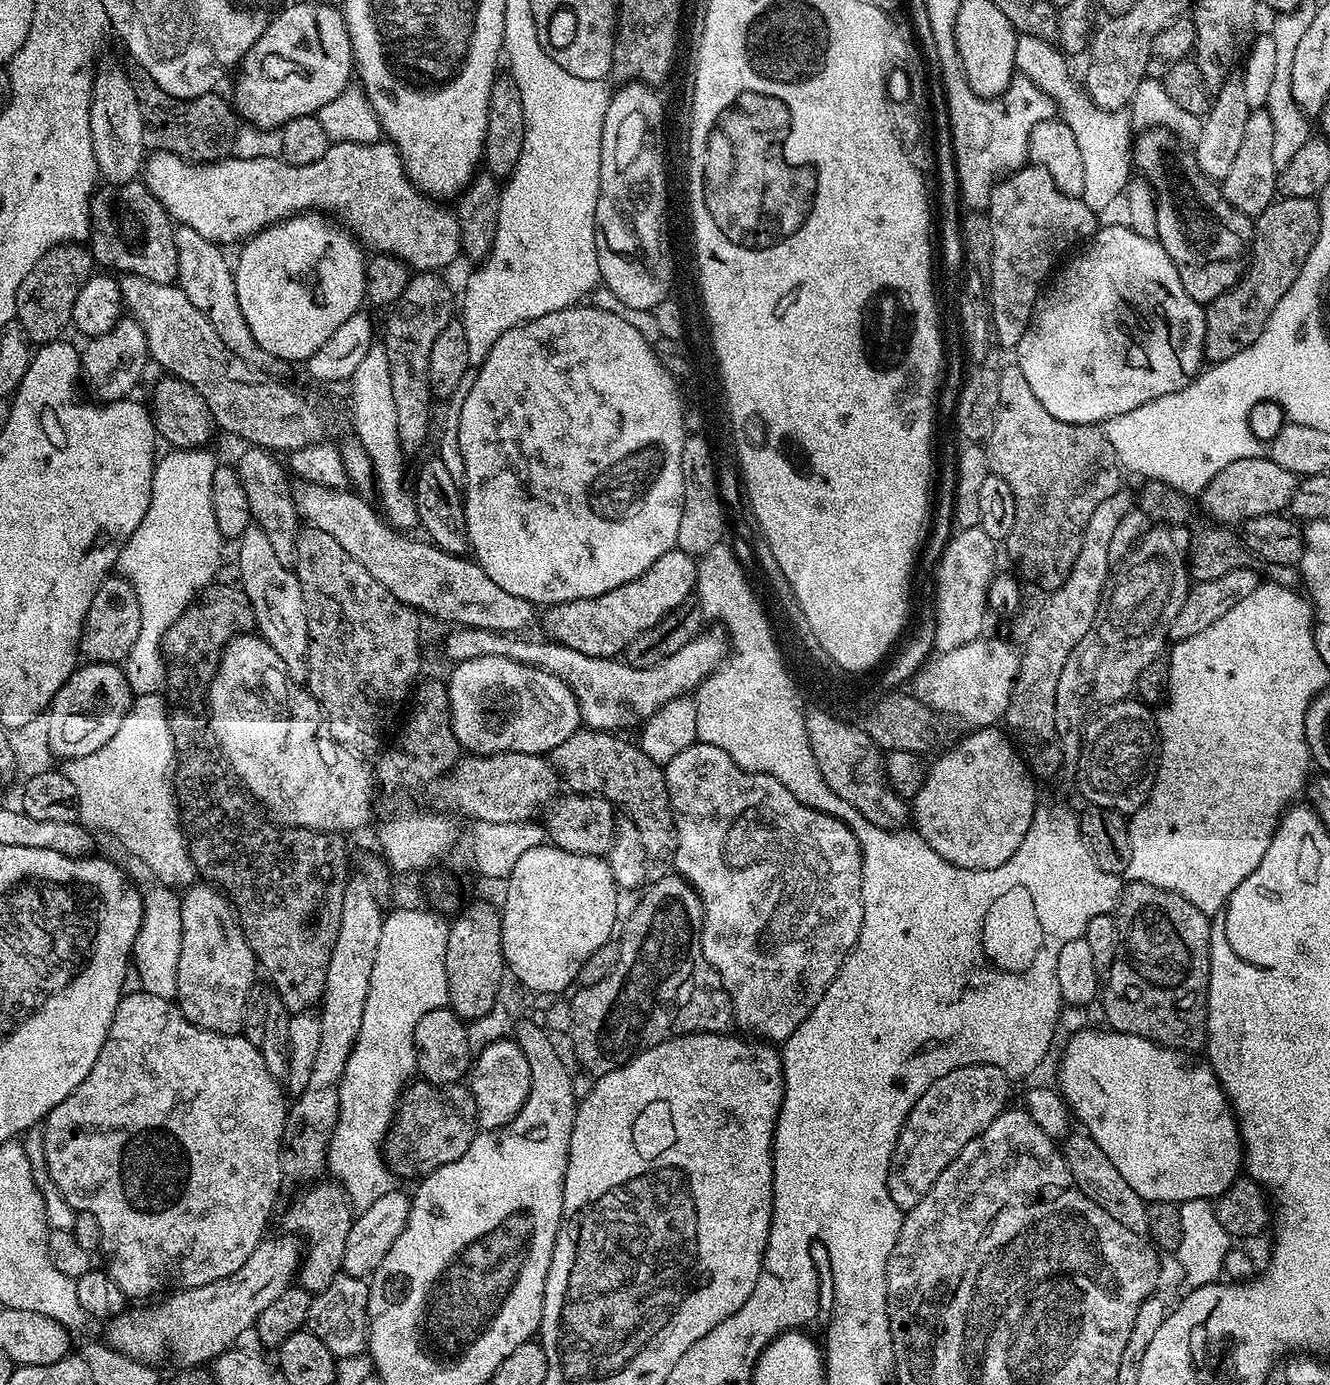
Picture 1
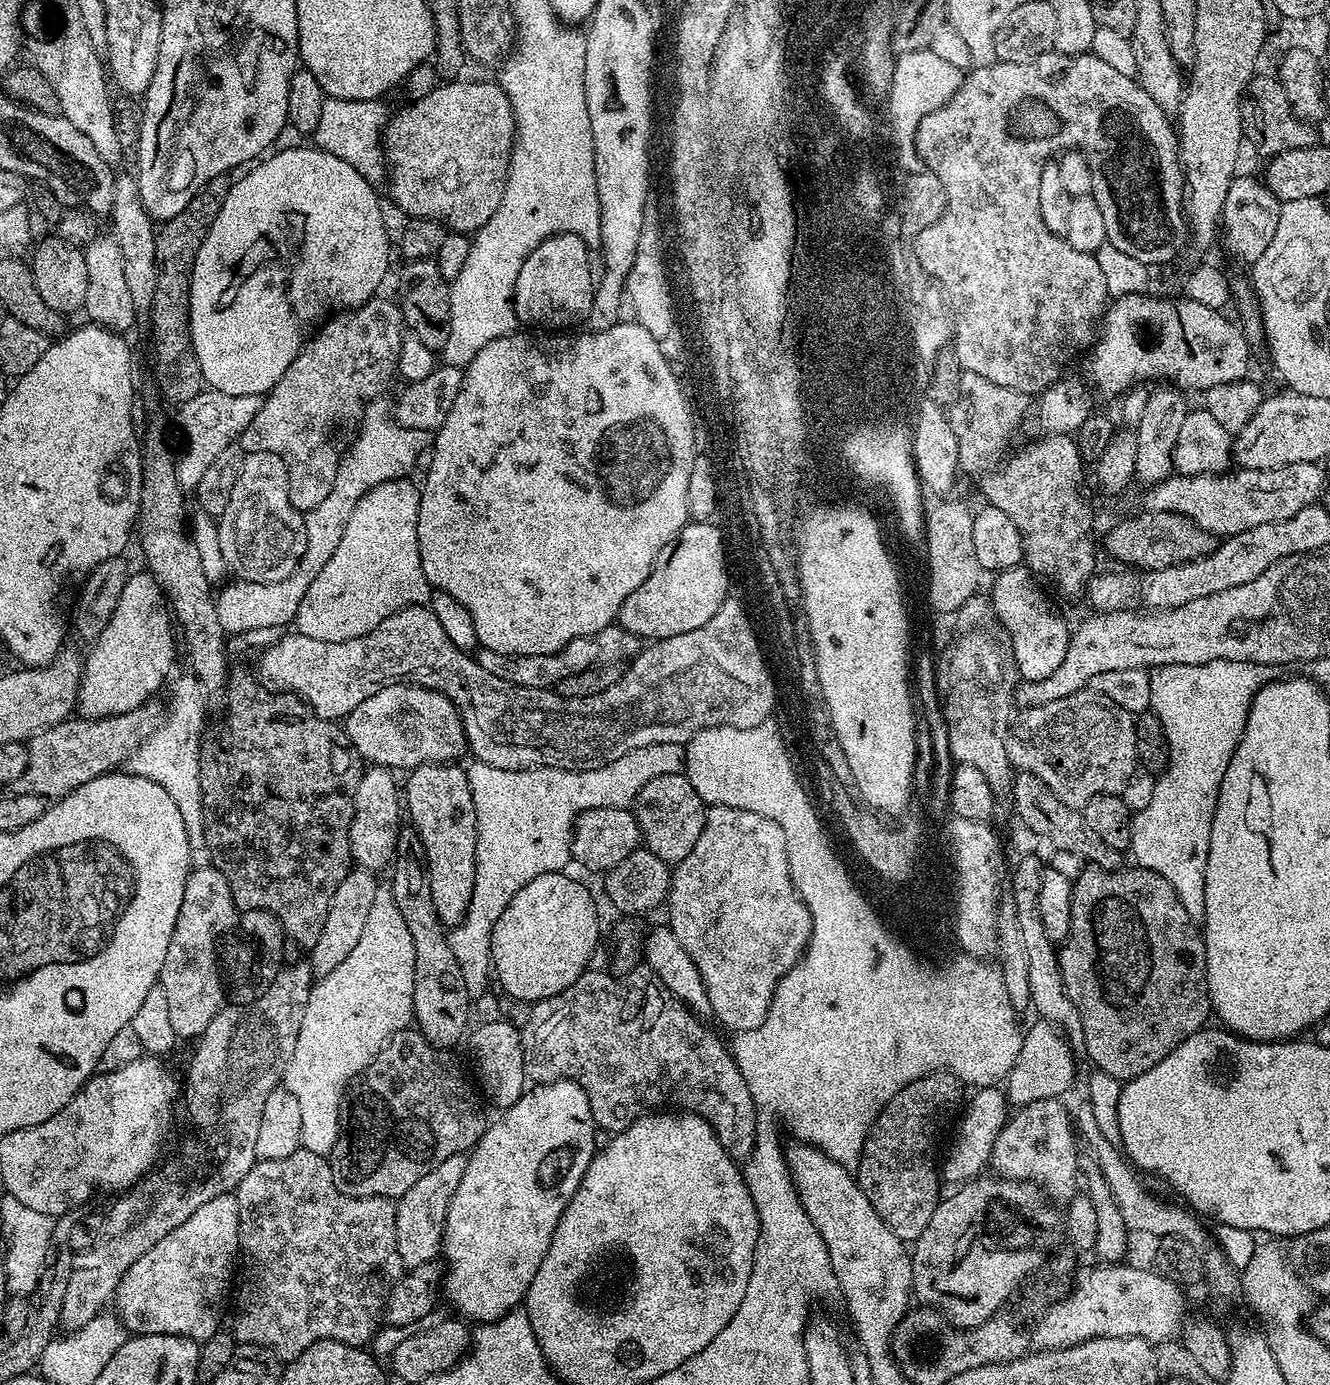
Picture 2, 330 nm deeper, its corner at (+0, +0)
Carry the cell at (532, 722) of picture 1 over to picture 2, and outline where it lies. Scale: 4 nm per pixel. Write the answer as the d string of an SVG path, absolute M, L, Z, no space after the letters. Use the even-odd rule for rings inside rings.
M395 684L370 694L345 717L342 728L361 761L381 768L411 770L422 763L446 764L459 761L466 752L464 724L452 700L418 684Z

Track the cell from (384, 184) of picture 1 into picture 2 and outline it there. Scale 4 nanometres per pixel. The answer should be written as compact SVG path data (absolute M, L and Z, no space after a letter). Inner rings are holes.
M456 80L453 84L441 83L425 97L413 99L409 104L409 108L389 119L382 133L386 189L405 217L439 220L453 232L476 233L494 218L494 210L498 210L498 202L502 202L506 190L512 143L516 141L510 98L506 98L499 83L471 84L468 80Z

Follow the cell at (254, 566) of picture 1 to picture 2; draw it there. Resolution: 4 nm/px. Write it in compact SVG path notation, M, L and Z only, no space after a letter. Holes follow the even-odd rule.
M249 452L245 455L242 470L238 470L238 482L234 482L234 490L230 490L230 503L218 517L218 540L227 571L233 577L269 584L282 582L290 578L290 574L294 574L306 550L306 526L304 513L299 512L294 502L290 502L286 466L282 458L278 458L278 454Z

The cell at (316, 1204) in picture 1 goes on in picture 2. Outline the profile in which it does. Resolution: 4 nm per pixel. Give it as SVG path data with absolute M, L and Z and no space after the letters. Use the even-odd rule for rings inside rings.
M303 1146L290 1154L290 1158L270 1158L269 1160L257 1160L256 1165L242 1178L242 1182L236 1185L234 1195L238 1202L238 1238L240 1239L239 1255L242 1257L242 1272L244 1268L244 1281L239 1281L238 1291L234 1296L236 1308L240 1313L232 1320L230 1331L240 1346L255 1346L260 1350L267 1350L275 1354L281 1361L293 1360L302 1350L314 1346L319 1340L337 1340L343 1344L357 1346L367 1345L367 1340L376 1332L376 1323L379 1325L384 1311L384 1302L388 1299L390 1290L405 1275L406 1269L402 1258L398 1254L396 1242L396 1206L386 1196L347 1196L334 1186L332 1177L332 1165L326 1162L325 1157L306 1150Z

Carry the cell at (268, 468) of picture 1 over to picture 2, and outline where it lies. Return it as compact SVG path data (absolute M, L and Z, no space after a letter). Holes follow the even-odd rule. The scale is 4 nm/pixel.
M373 298L362 306L341 310L319 325L320 333L309 339L301 348L298 358L290 362L286 374L278 378L271 392L261 399L258 414L240 435L239 447L245 453L269 452L278 454L286 466L290 502L299 512L309 512L334 486L334 474L338 474L340 458L348 450L354 425L363 417L370 398L384 392L397 375L396 356L406 335L404 315L395 299Z

